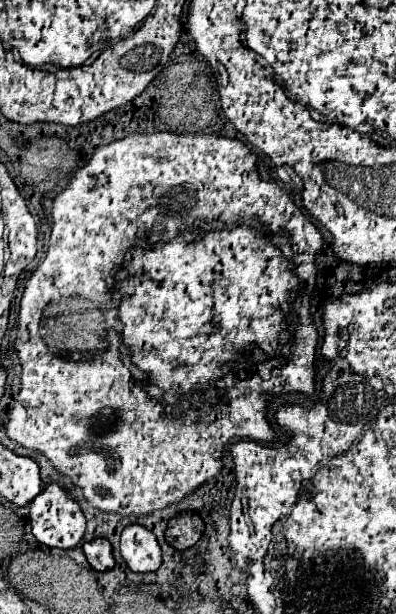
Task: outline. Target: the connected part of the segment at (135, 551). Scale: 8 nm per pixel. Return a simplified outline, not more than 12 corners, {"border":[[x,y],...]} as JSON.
{"border":[[131,523],[121,557],[131,571],[155,571],[161,547],[153,531]]}

